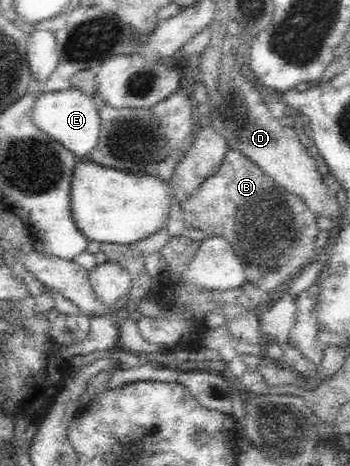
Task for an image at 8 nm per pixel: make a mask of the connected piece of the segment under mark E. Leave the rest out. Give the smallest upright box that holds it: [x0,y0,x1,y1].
[31,87,101,156]

